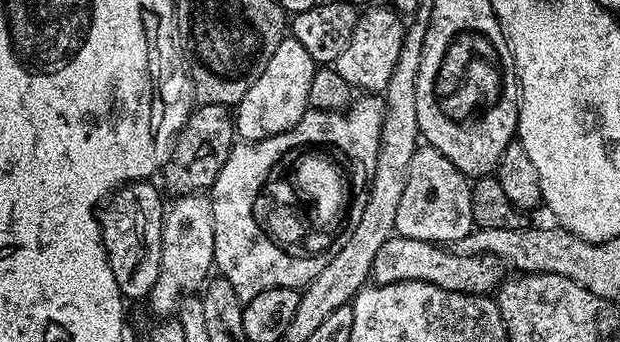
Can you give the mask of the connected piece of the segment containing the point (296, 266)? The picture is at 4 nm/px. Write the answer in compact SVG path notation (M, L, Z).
M307 118L295 128L267 140L235 143L228 162L224 162L224 170L220 170L214 187L209 189L214 223L214 263L221 276L236 286L236 294L244 302L269 288L302 290L322 274L324 266L328 266L326 260L286 260L274 244L266 244L266 240L262 240L262 232L258 232L258 228L254 228L254 220L250 220L250 200L254 200L258 180L266 176L266 168L278 160L278 152L282 152L282 148L290 148L290 144L298 144L298 140L318 136L321 124L321 119Z

